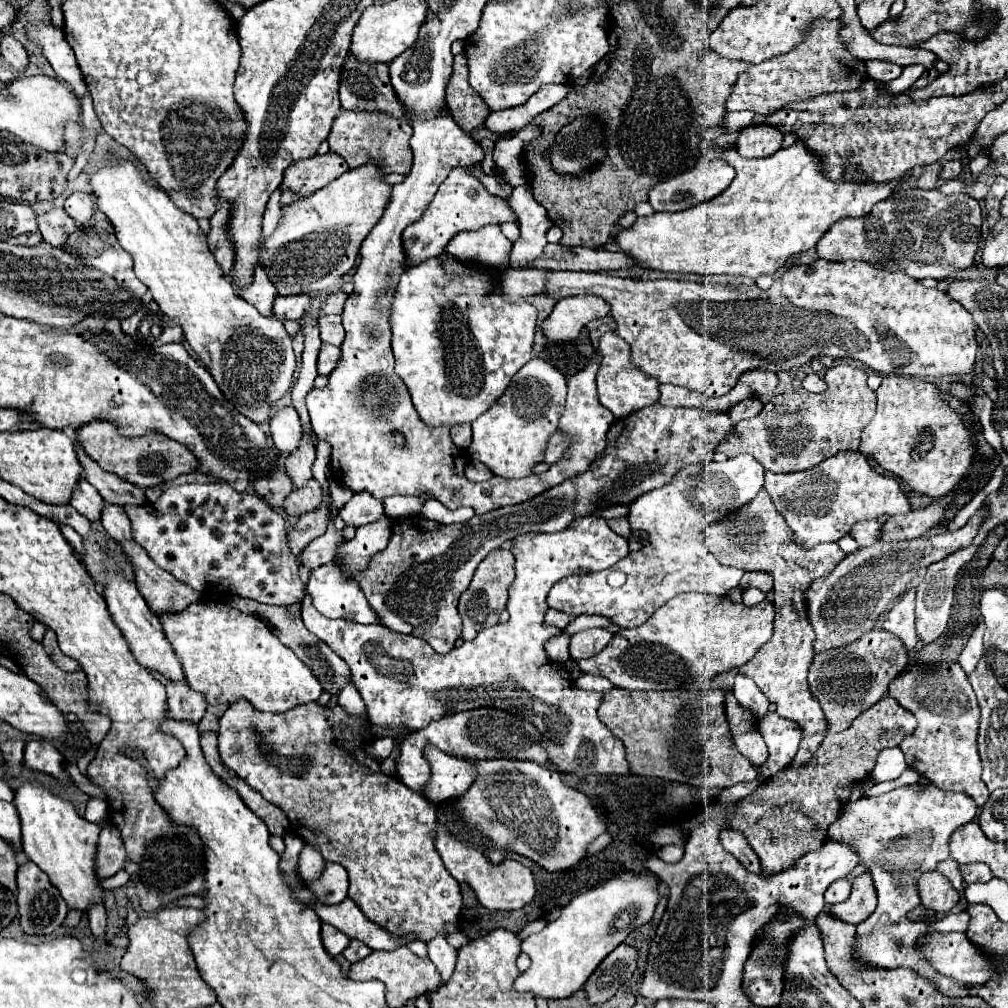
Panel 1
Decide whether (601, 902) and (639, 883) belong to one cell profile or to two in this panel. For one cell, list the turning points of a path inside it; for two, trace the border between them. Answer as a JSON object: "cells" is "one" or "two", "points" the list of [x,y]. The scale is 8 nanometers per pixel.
{"cells":"one","points":[[620,892]]}

